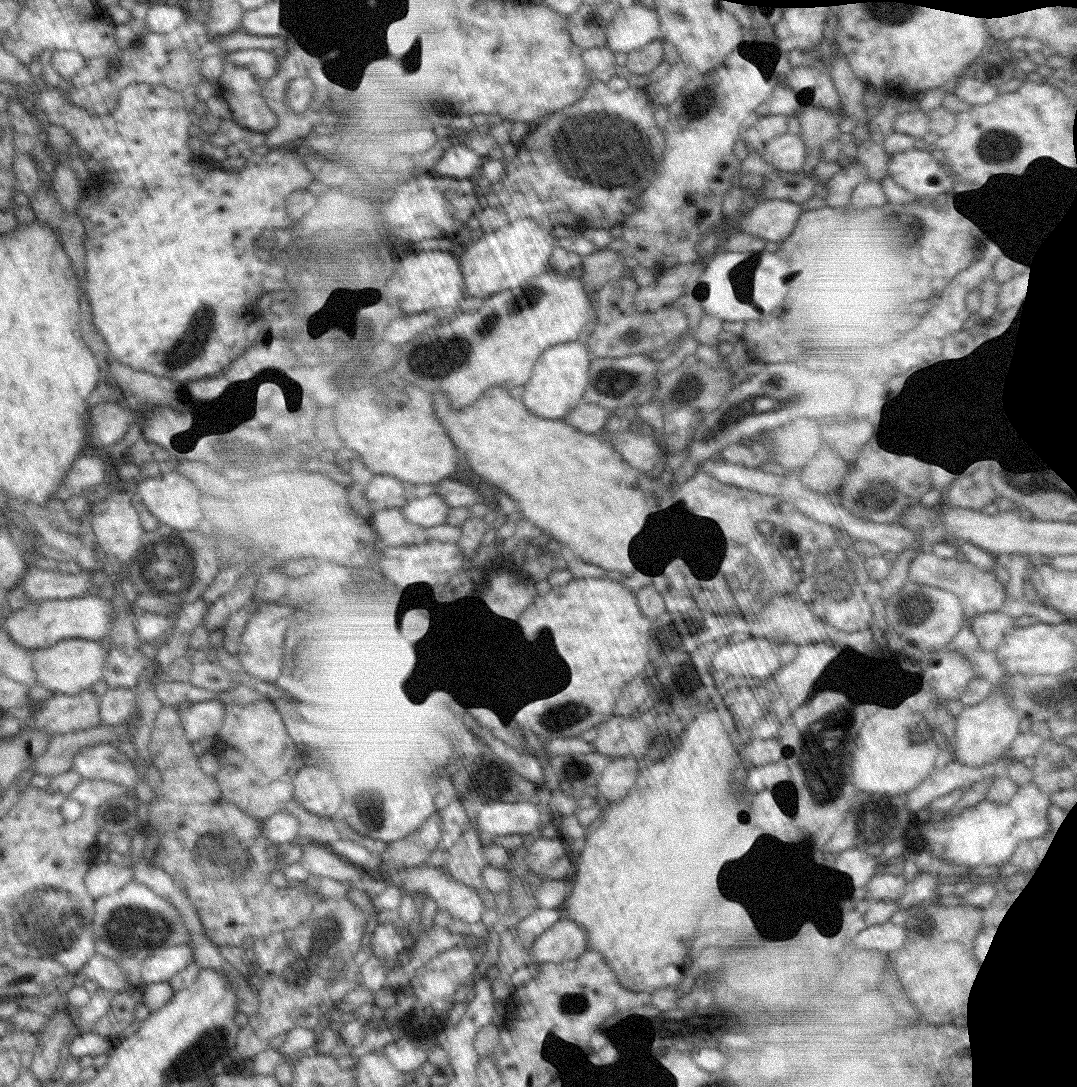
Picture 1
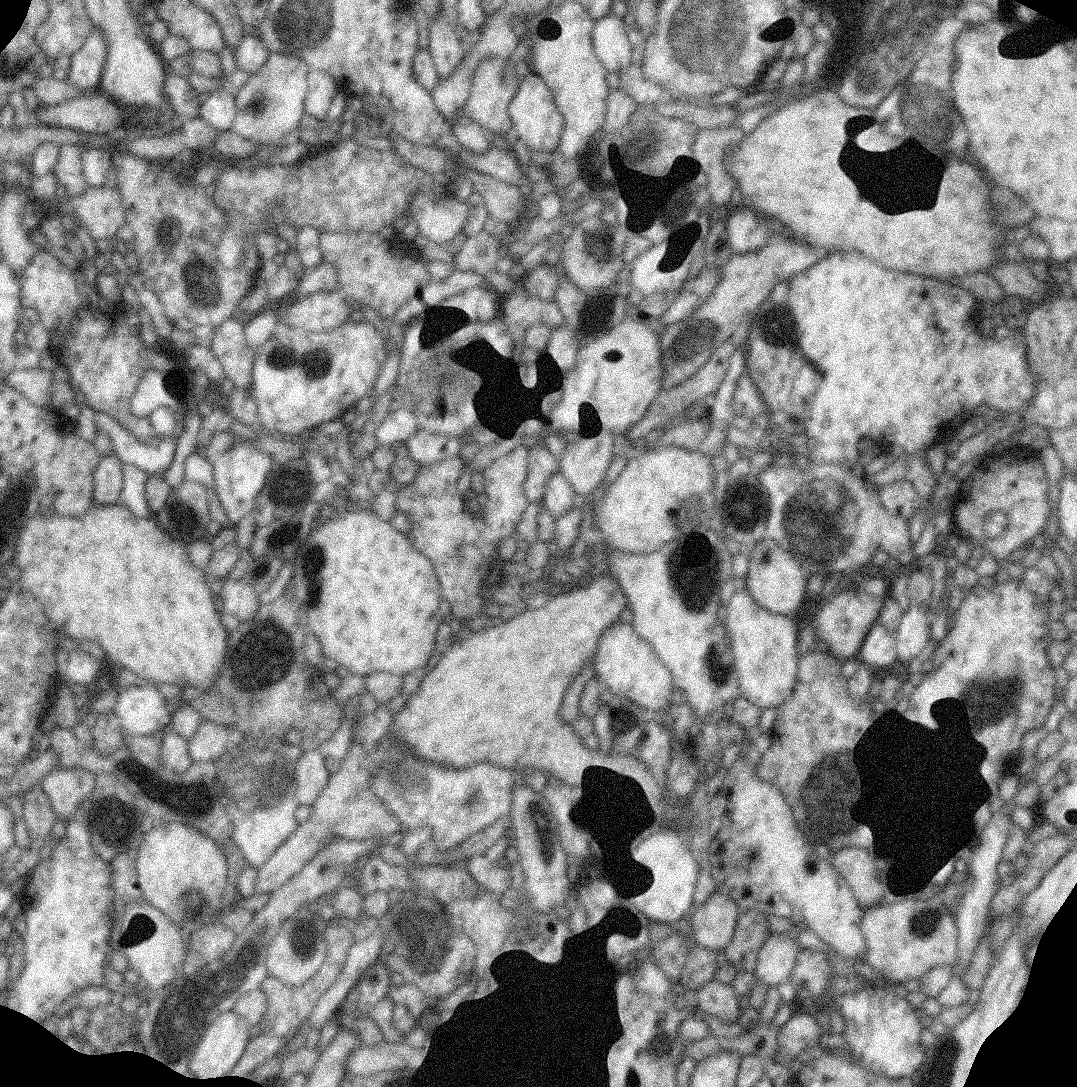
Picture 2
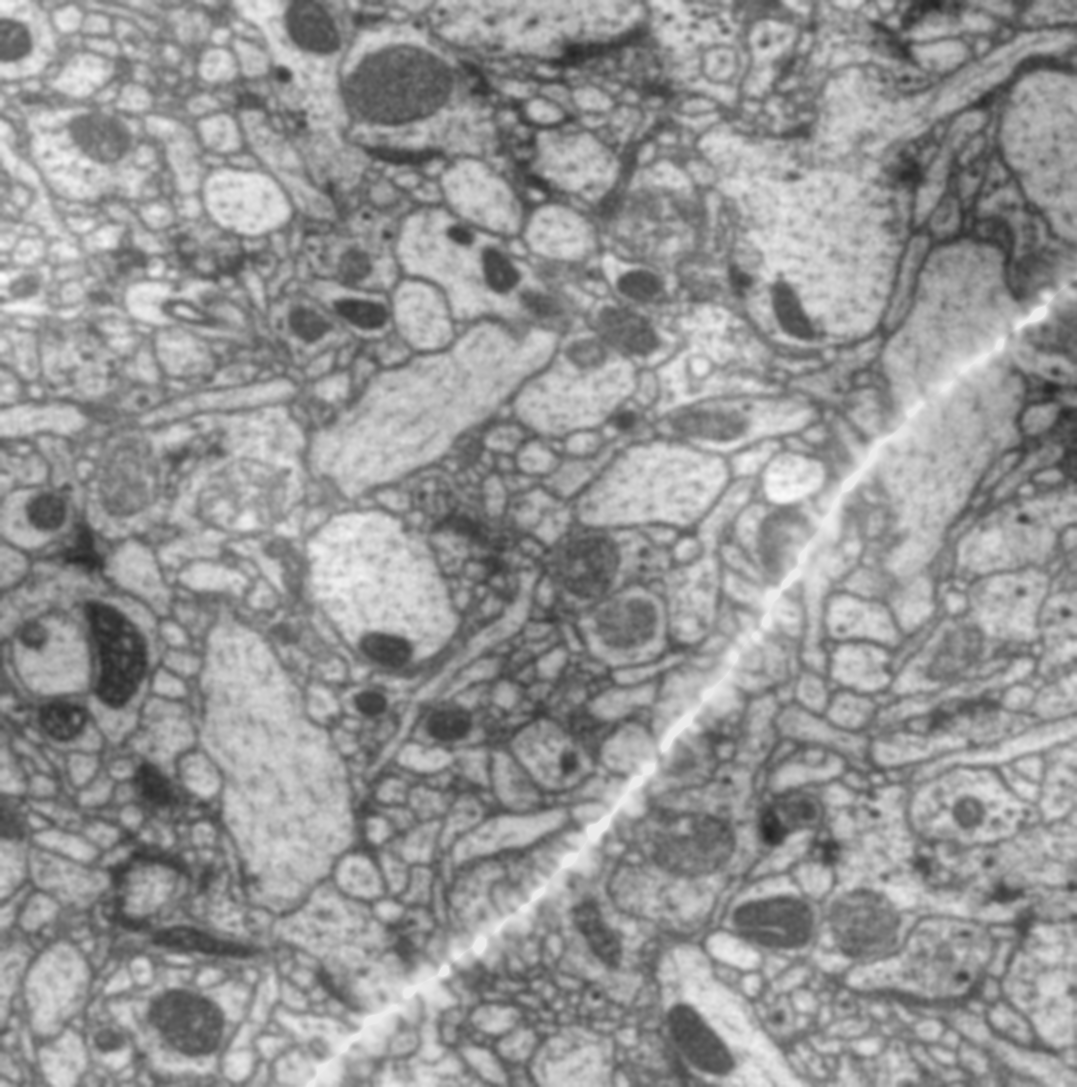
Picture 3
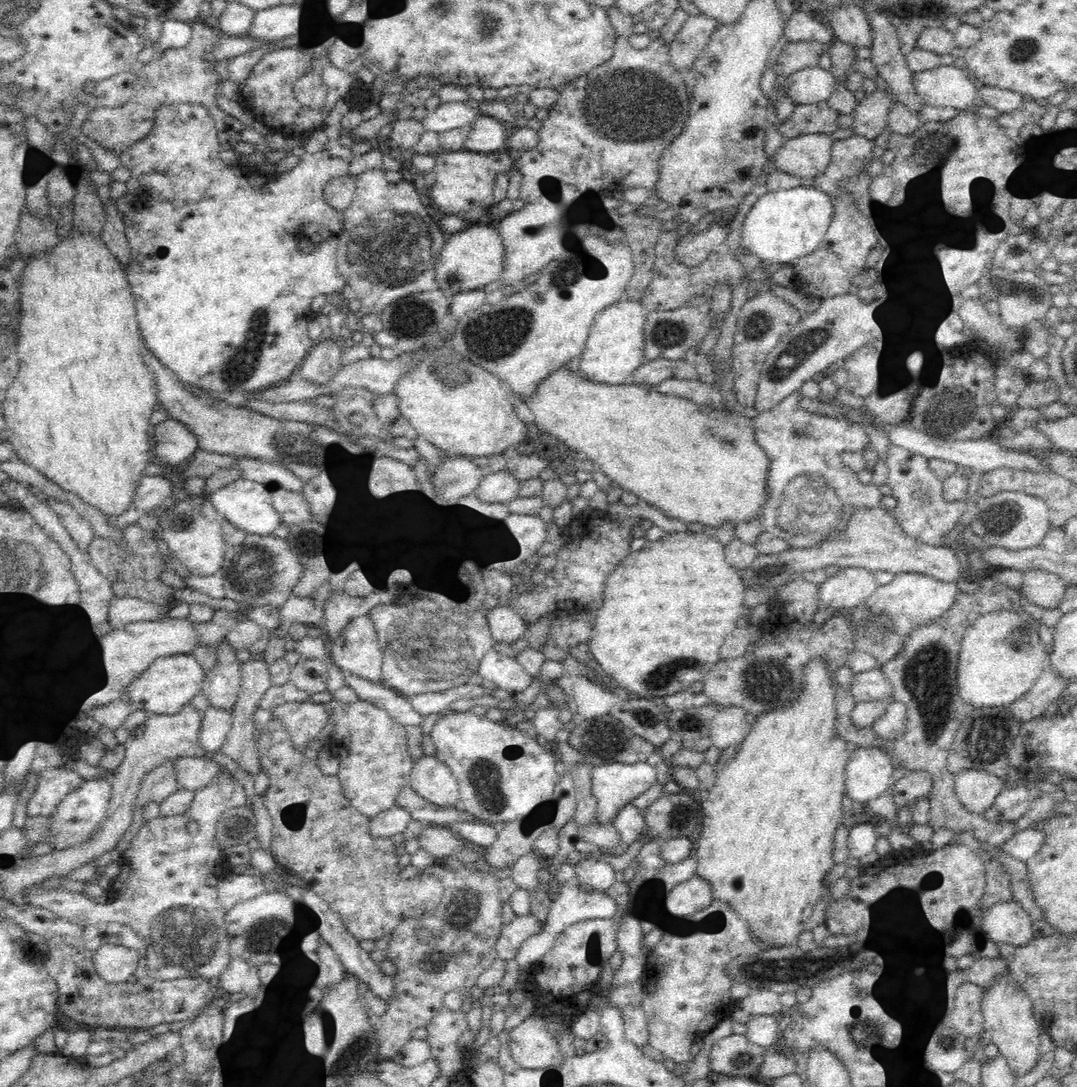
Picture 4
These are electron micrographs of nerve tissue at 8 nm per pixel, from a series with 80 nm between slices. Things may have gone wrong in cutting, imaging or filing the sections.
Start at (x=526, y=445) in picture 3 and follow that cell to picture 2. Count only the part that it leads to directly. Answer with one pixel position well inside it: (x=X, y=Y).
(x=559, y=498)

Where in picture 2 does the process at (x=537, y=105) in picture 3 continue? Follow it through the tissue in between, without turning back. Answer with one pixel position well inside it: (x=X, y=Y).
(x=879, y=649)

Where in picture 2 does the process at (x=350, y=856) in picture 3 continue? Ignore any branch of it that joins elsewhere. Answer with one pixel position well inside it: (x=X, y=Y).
(x=106, y=490)

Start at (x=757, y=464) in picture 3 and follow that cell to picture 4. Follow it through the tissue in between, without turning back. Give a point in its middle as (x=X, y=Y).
(x=270, y=474)

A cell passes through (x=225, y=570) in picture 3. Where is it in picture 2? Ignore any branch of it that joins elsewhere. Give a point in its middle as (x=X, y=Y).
(x=311, y=775)

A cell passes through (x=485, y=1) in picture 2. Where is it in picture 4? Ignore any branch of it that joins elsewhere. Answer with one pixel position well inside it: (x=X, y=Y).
(x=55, y=784)

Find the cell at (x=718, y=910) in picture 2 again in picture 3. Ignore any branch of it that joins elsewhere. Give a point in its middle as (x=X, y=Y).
(x=220, y=133)

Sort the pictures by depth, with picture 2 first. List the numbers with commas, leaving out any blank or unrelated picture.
2, 4, 1, 3

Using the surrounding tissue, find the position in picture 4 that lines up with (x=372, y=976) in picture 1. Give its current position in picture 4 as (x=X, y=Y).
(x=511, y=953)

